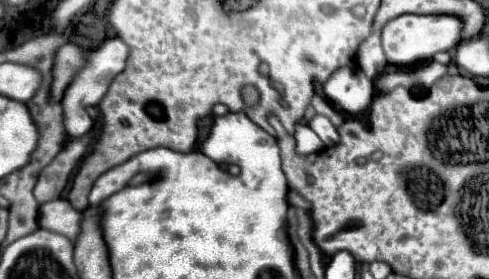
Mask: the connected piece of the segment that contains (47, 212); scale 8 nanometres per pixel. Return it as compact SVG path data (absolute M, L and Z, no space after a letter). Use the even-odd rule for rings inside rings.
M55 199L39 207L39 225L53 233L61 233L69 237L69 241L75 241L77 235L81 233L81 223L83 223L83 213L73 209L69 201L65 199Z

